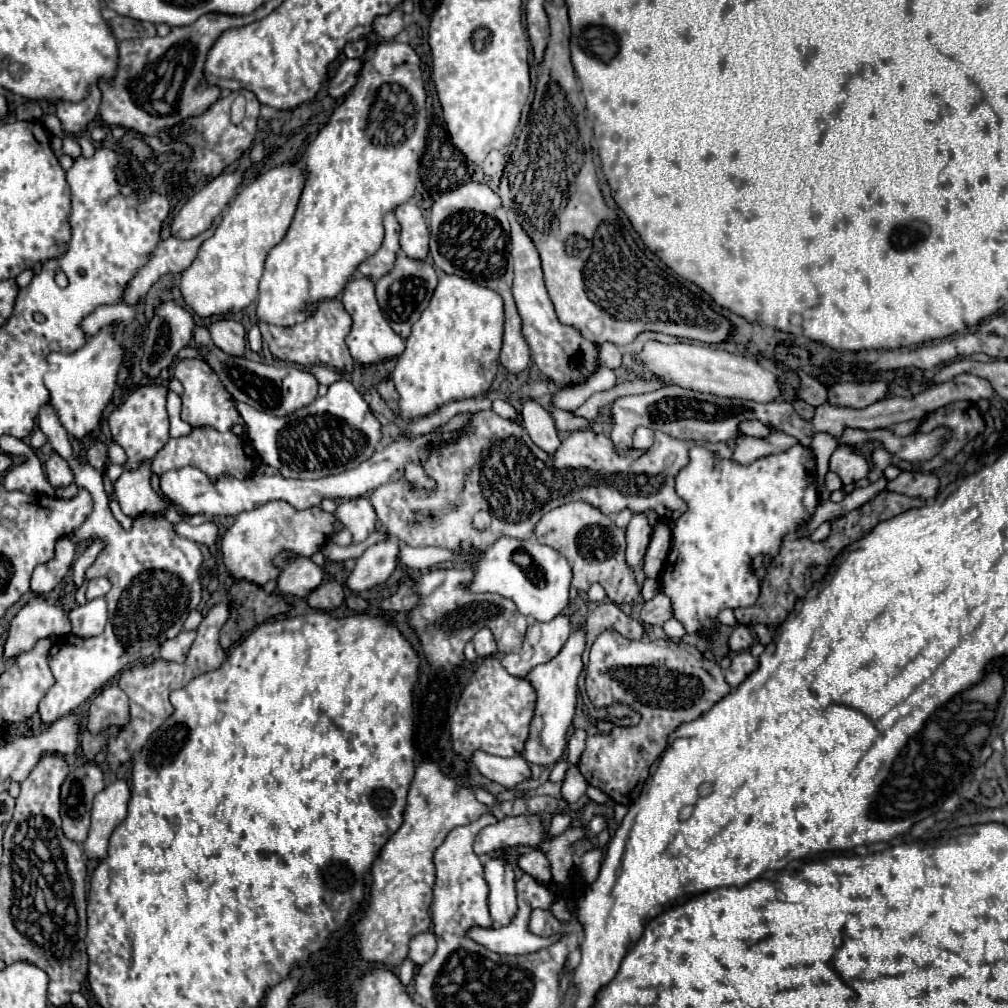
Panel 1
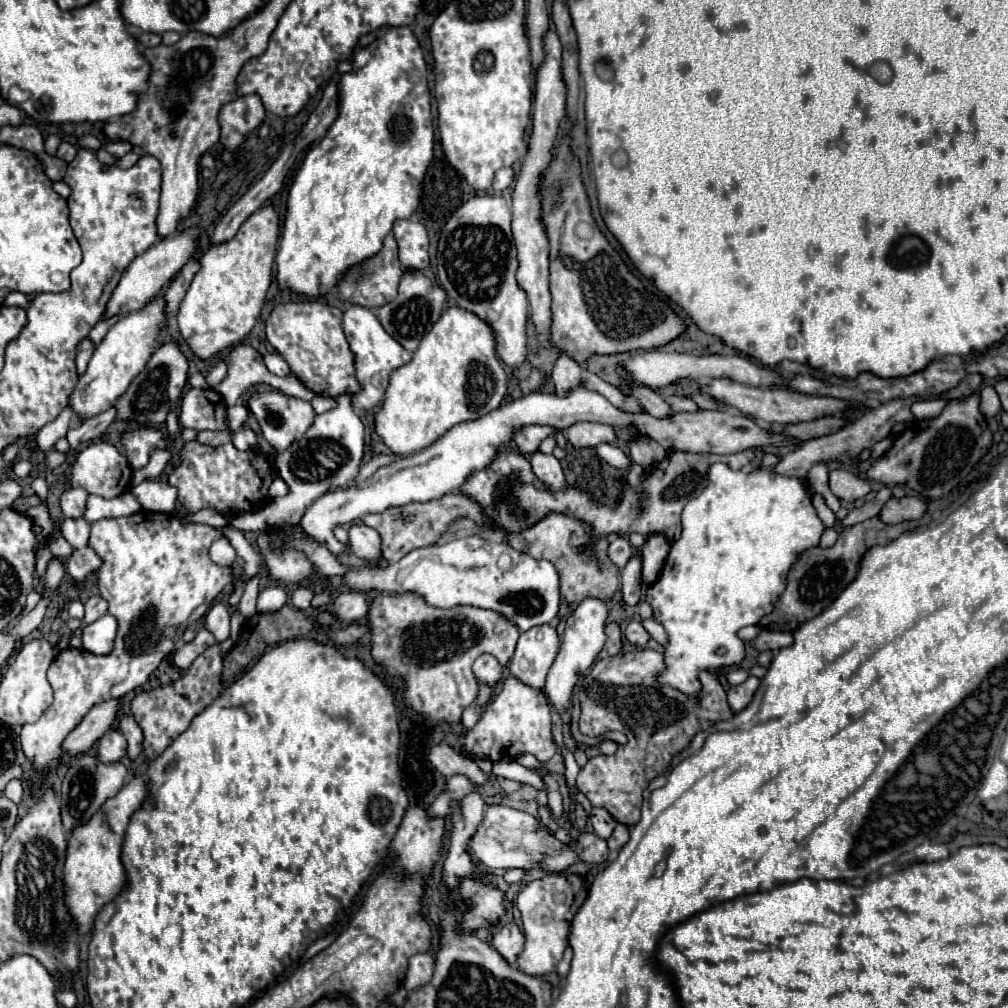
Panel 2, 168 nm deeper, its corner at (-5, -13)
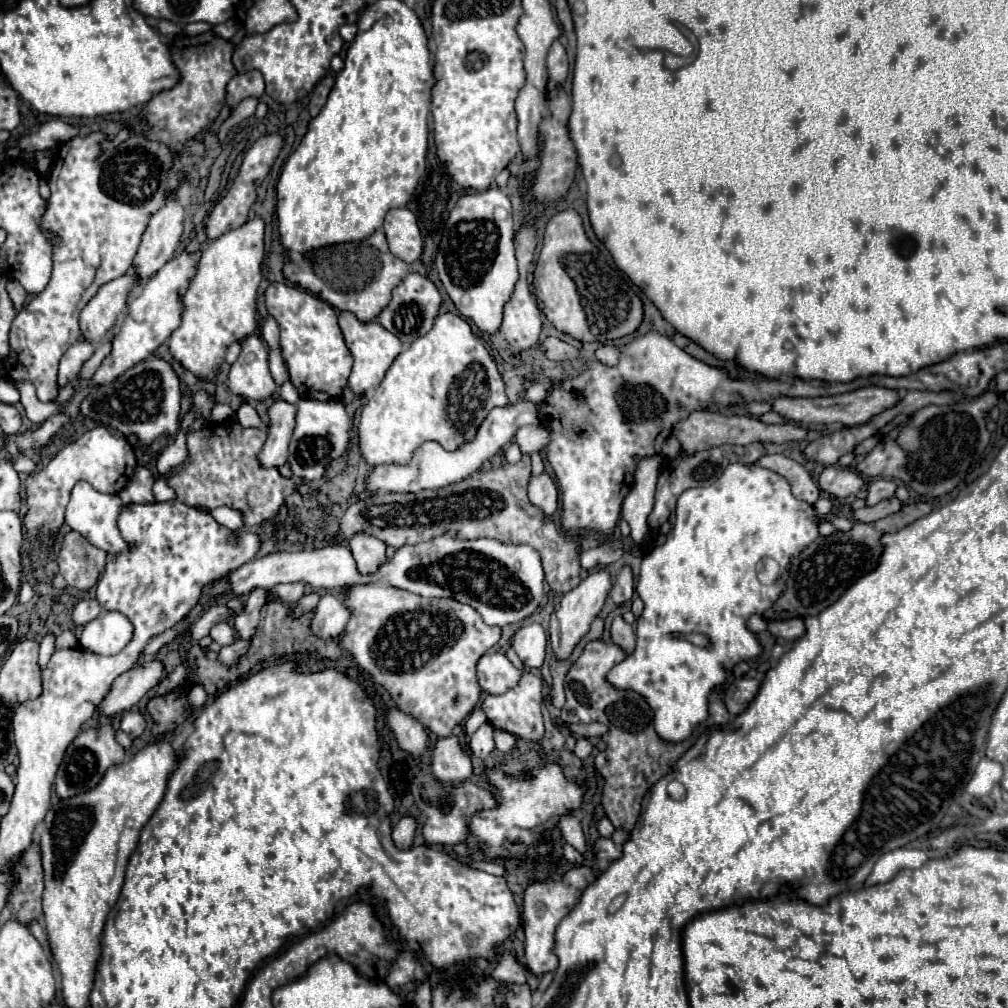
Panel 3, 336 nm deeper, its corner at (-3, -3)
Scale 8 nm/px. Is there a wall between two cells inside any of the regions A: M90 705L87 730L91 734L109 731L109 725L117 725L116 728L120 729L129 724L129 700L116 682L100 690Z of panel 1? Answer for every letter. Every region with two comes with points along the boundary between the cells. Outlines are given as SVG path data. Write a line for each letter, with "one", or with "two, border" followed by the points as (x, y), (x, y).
A: one

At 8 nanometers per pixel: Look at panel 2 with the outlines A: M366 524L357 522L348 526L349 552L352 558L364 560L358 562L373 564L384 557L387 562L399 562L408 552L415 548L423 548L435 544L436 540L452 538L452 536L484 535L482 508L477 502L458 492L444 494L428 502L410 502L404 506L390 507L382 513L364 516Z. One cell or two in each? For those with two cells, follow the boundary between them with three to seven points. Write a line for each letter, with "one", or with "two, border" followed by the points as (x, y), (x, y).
A: two, border (366, 525), (372, 527), (380, 536), (380, 553), (382, 556)

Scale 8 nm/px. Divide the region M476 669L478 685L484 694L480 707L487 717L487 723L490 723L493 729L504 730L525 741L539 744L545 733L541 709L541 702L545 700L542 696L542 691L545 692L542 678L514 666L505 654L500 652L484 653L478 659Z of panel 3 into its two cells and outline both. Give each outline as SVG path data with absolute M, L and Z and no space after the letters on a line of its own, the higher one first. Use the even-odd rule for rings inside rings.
M484 653L477 662L477 679L484 695L502 695L515 688L523 669L514 666L504 653Z
M523 671L523 676L515 688L508 690L502 695L482 696L480 707L483 708L483 712L487 717L487 723L490 723L493 729L504 730L504 732L519 736L525 741L539 744L545 733L541 709L541 702L545 700L545 697L542 696L542 691L545 692L545 688L542 682L542 678L539 678L537 675Z

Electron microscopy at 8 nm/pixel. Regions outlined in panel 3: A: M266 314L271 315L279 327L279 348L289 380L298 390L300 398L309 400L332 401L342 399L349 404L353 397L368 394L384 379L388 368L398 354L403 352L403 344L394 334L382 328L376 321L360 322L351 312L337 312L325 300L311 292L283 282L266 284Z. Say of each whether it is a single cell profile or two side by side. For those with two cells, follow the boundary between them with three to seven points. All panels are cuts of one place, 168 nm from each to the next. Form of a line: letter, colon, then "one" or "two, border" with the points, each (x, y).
A: two, border (338, 312), (337, 324), (343, 342), (352, 356), (352, 367), (342, 398)

